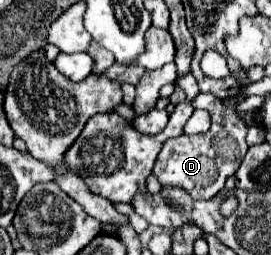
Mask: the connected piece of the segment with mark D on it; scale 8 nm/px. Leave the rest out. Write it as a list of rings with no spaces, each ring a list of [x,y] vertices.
[[[200,93],[194,99],[194,107],[208,109],[208,113],[212,115],[212,127],[200,135],[180,135],[168,139],[156,159],[154,175],[162,185],[172,183],[184,187],[194,199],[212,199],[218,191],[224,189],[226,179],[234,175],[240,159],[244,159],[246,155],[248,127],[238,113],[232,113],[232,109],[224,107],[224,103],[212,93]]]

